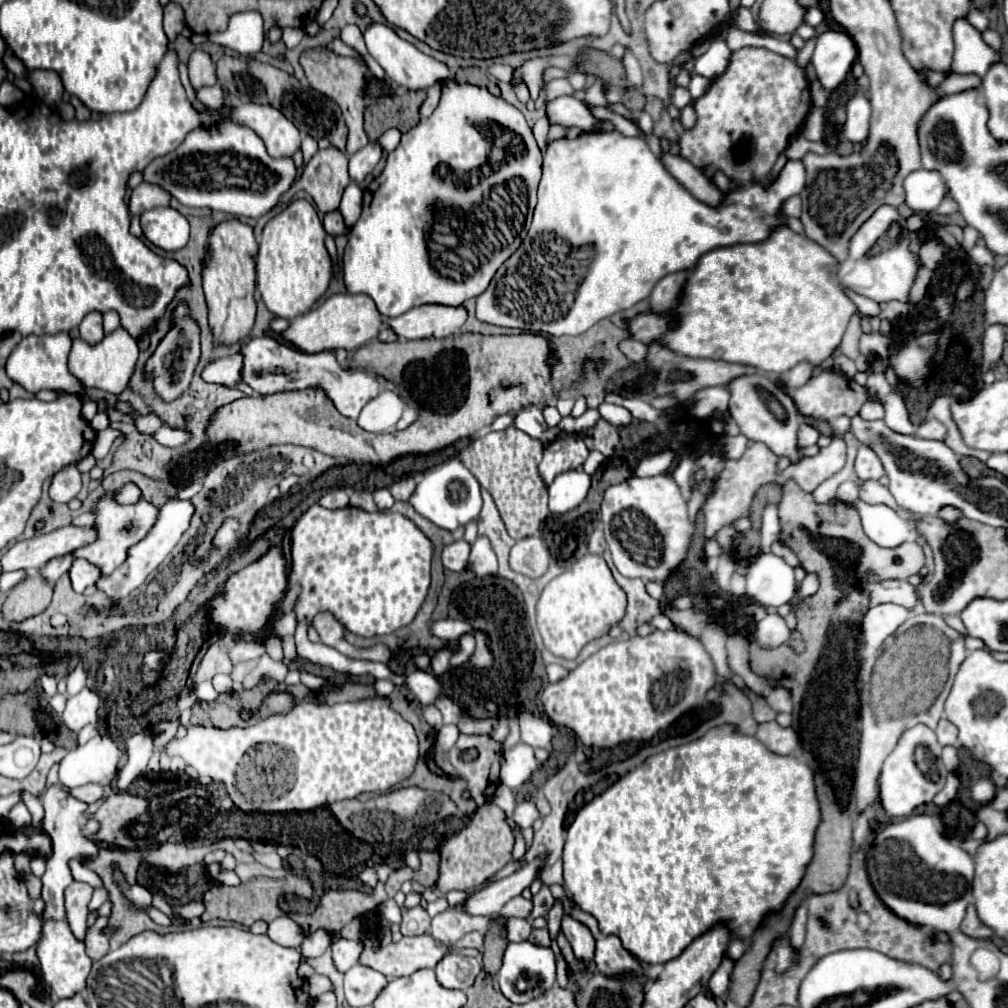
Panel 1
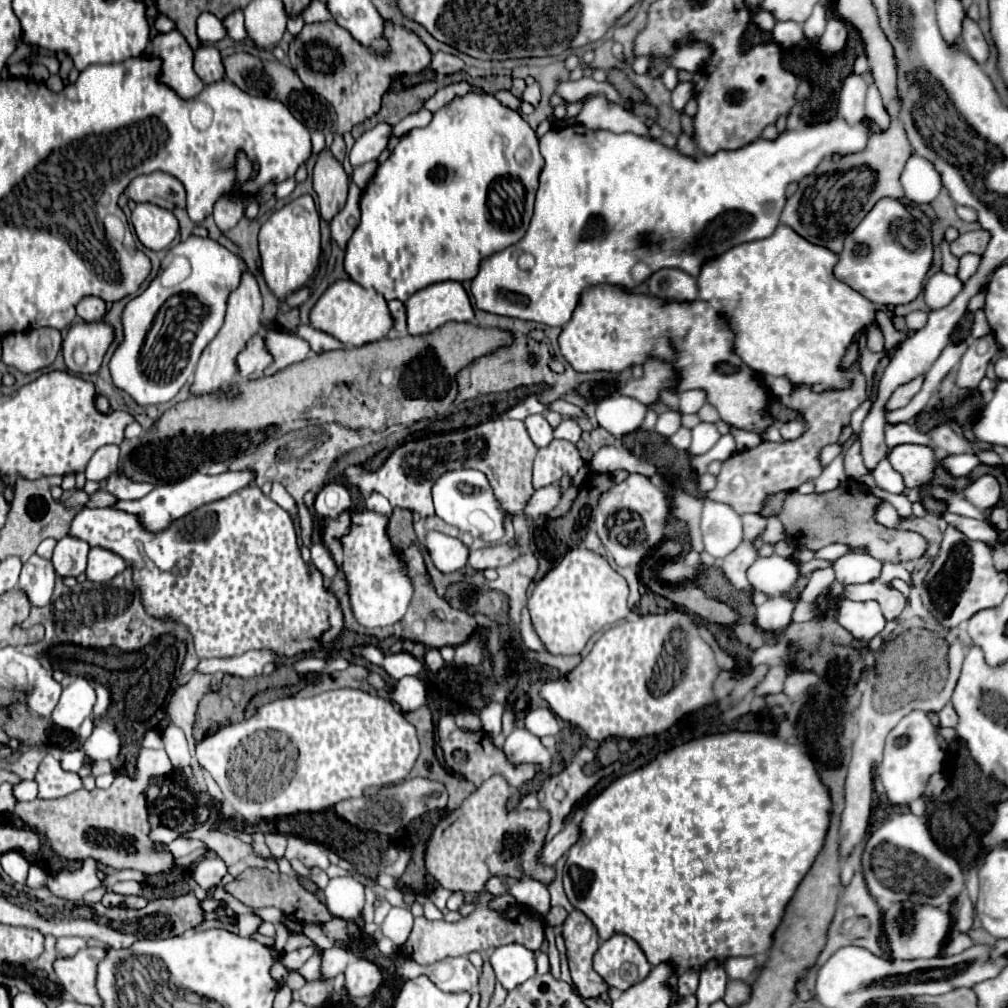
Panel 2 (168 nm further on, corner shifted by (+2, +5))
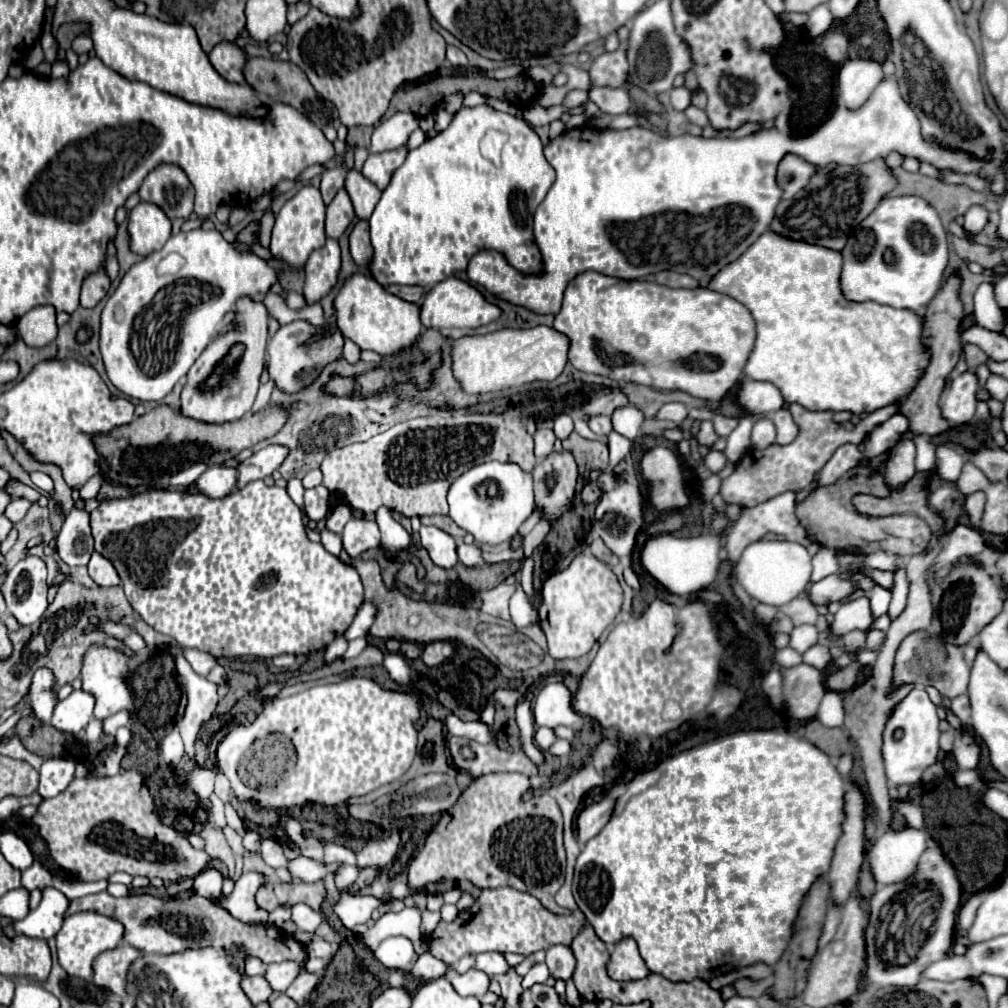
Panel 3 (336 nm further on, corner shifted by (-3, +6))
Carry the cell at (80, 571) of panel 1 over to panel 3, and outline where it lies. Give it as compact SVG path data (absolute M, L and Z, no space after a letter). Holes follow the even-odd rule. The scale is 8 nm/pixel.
M72 508L56 538L56 550L68 566L88 564L94 552L94 540L90 534L90 514L86 510Z

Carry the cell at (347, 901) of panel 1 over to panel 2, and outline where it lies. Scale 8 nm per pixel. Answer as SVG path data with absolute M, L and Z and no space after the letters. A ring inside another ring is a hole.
M247 869L233 883L225 885L225 889L233 897L237 897L241 903L245 903L247 907L251 907L255 911L263 909L263 907L277 907L285 915L291 915L293 921L303 923L303 925L307 925L307 923L323 925L323 923L333 919L333 915L329 913L327 905L323 905L315 893L309 893L307 889L303 889L301 883L297 881L297 877L289 877L289 875L281 875L281 873L271 873L267 869Z

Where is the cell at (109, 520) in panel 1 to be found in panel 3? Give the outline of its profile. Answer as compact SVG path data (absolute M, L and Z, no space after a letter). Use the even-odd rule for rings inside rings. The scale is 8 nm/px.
M98 552L92 554L92 558L88 562L88 572L90 572L90 578L98 586L118 586L120 584L120 576L116 574L114 566Z

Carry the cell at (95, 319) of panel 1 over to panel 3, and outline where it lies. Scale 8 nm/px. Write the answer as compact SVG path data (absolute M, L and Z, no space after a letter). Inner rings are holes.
M102 266L100 270L96 270L96 272L92 272L92 274L86 276L86 280L84 280L84 284L82 284L80 304L82 304L84 308L96 306L96 304L106 296L108 288L110 288L110 280L108 280L106 270L104 270L104 266Z

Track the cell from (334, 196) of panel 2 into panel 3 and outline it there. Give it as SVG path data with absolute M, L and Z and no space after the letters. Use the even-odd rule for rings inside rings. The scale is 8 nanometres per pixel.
M340 190L326 210L326 236L338 240L354 220L354 206L346 190Z

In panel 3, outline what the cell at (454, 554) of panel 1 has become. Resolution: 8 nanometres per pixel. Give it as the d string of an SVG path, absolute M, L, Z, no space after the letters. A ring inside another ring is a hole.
M422 526L420 528L422 548L428 550L432 562L440 568L454 568L458 562L456 556L456 542L450 534L442 532L436 526Z

